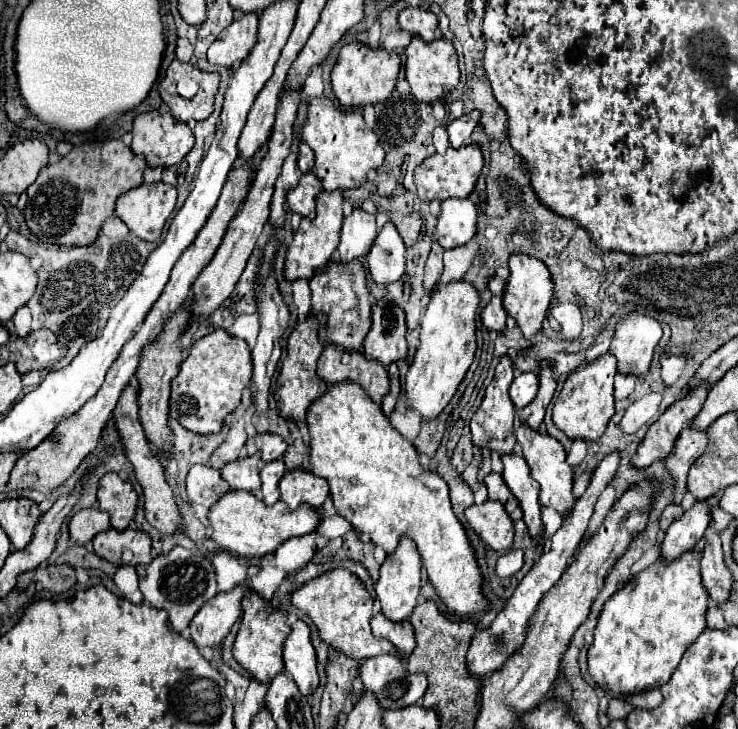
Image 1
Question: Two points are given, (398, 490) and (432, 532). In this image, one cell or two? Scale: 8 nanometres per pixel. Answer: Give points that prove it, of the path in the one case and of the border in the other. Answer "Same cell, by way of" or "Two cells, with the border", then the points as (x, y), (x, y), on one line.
Same cell, by way of (414, 510)

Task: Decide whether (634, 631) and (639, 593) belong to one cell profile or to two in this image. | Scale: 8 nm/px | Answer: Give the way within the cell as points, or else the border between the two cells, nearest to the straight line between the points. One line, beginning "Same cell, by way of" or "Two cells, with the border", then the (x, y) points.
Same cell, by way of (635, 612)

